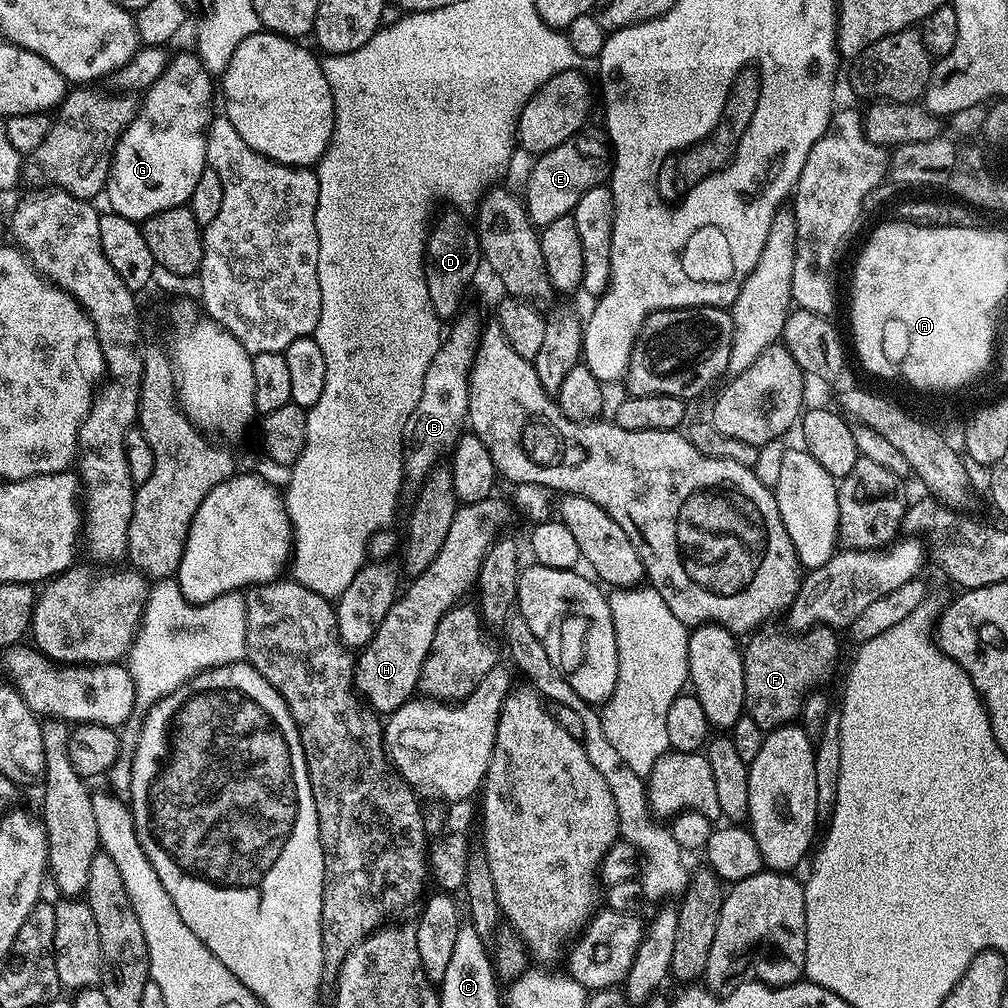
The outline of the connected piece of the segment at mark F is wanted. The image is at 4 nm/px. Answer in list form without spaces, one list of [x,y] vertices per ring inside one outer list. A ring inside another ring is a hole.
[[[829,627],[812,628],[808,632],[775,636],[761,631],[742,648],[744,658],[744,710],[765,730],[783,728],[804,711],[804,700],[808,693],[825,687],[824,683],[836,672],[836,659],[840,656],[837,633]]]

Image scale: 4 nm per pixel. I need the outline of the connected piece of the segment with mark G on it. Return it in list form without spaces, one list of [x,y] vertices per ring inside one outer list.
[[[195,51],[180,52],[169,59],[164,73],[143,93],[142,103],[137,107],[132,121],[120,133],[120,141],[112,150],[112,165],[108,167],[106,197],[111,211],[122,214],[131,220],[142,222],[162,210],[187,205],[194,194],[198,178],[208,159],[208,125],[214,115],[212,109],[213,77],[204,68],[203,62]]]

